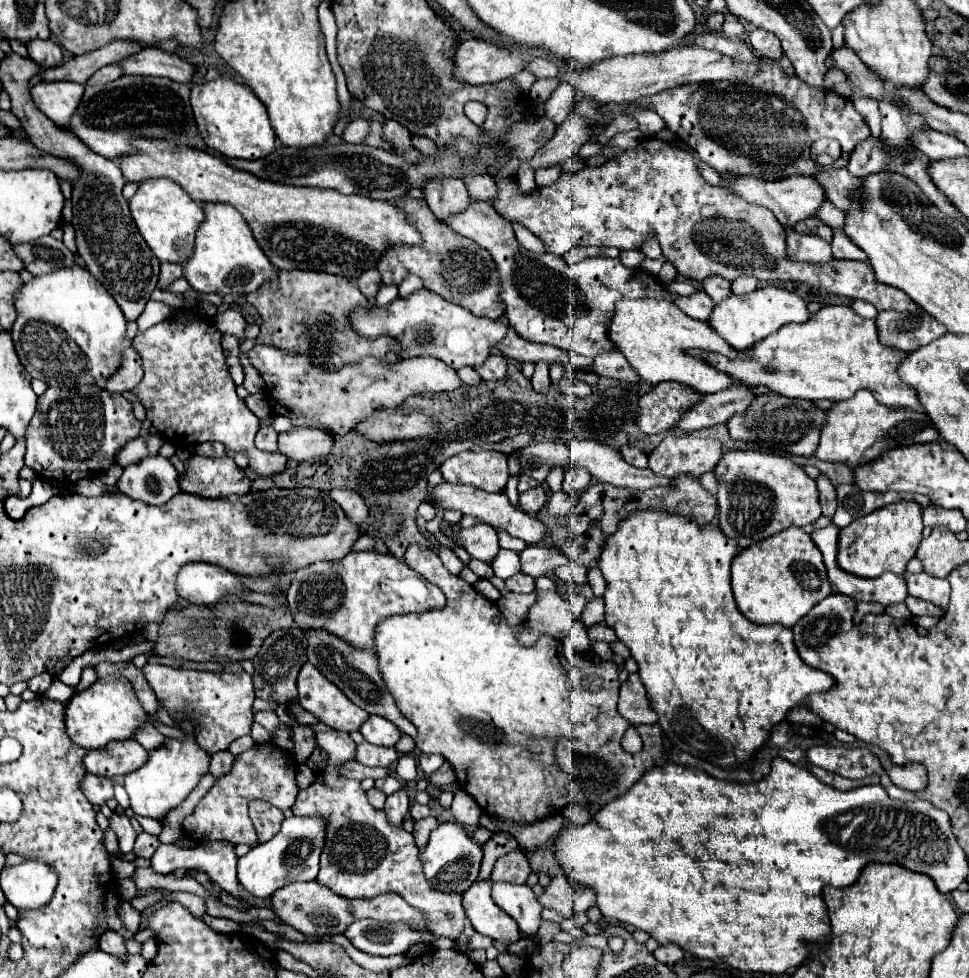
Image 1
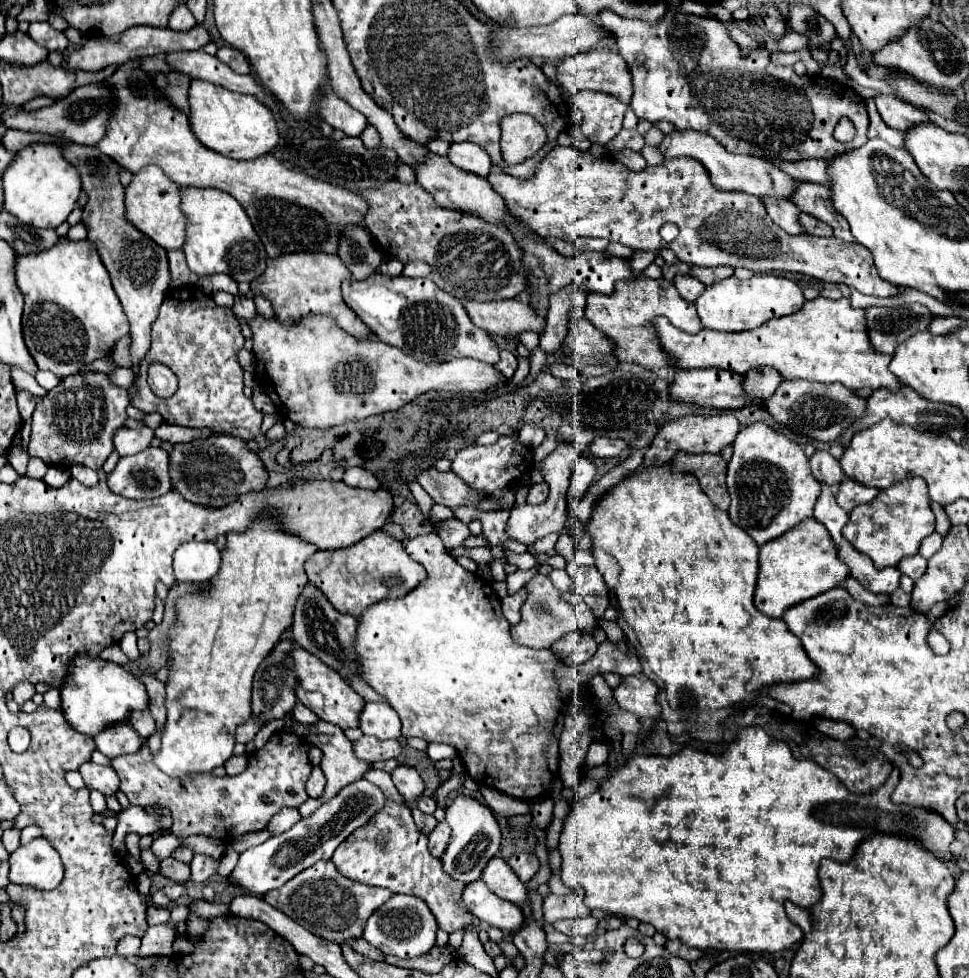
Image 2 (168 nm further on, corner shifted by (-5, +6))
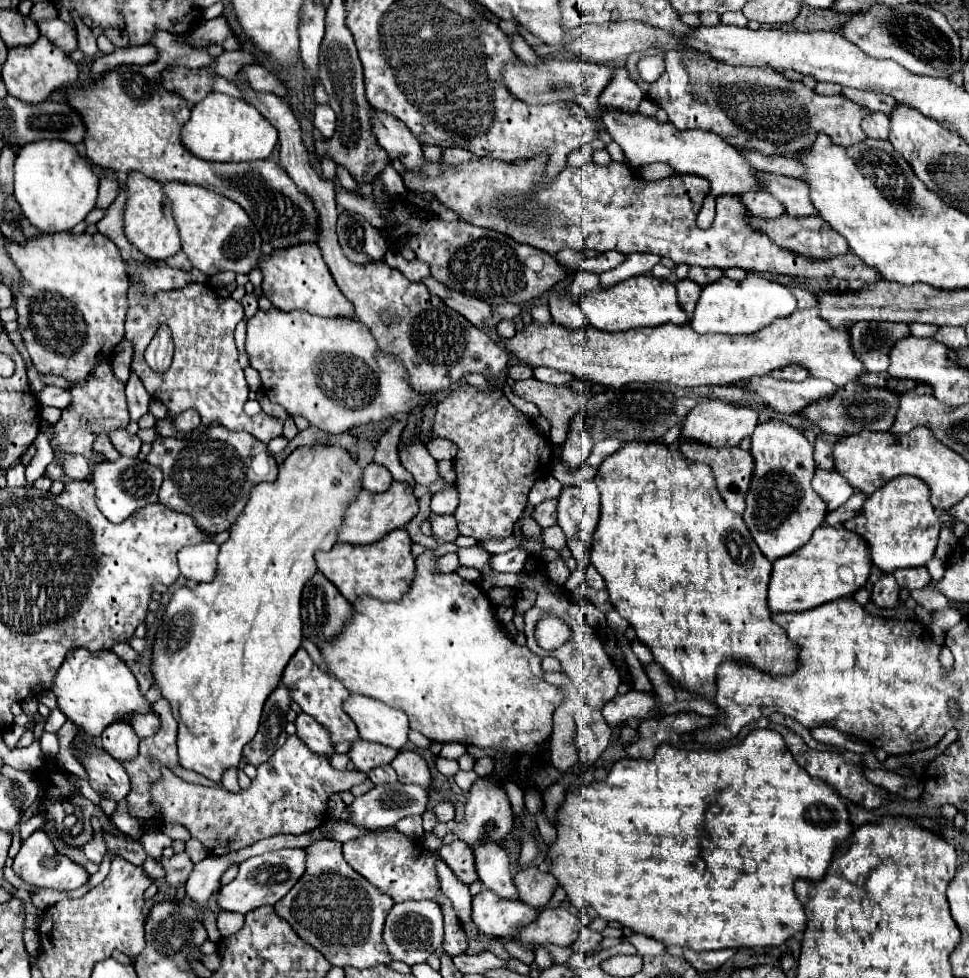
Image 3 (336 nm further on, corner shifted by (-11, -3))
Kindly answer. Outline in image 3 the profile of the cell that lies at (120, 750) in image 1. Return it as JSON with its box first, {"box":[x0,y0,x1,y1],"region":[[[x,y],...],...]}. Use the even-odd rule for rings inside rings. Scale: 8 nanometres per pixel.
{"box":[101,721,139,761],"region":[[[127,721],[111,723],[101,735],[101,745],[111,757],[119,761],[131,761],[139,753],[139,737],[135,731],[131,731]]]}

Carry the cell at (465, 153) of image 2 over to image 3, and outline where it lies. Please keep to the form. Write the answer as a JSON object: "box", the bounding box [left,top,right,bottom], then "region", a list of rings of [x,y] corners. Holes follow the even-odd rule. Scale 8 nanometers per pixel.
{"box":[443,147,479,165],"region":[[[449,147],[443,151],[443,161],[449,163],[449,165],[459,165],[459,163],[469,163],[469,161],[475,161],[479,159],[477,155],[473,155],[471,151],[467,149],[457,149],[457,147]]]}

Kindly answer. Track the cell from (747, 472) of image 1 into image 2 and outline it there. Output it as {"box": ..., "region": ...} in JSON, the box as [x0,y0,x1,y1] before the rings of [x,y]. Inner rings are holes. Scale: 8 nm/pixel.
{"box":[727,420,821,546],"region":[[[759,420],[739,430],[733,448],[735,452],[727,472],[731,494],[729,516],[759,546],[783,536],[799,522],[813,516],[821,484],[813,478],[809,460],[797,442]]]}

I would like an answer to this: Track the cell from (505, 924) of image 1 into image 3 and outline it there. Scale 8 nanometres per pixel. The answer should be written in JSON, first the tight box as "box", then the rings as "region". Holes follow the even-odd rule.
{"box":[473,891,539,939],"region":[[[481,891],[473,897],[473,923],[487,937],[509,939],[535,921],[539,909],[525,905],[523,901],[507,901],[493,895],[493,891]]]}

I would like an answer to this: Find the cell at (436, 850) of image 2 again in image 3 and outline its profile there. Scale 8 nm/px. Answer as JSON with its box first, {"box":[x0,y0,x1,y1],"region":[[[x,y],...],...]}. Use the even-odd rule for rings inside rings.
{"box":[437,839,477,885],"region":[[[457,839],[457,841],[449,843],[449,845],[443,845],[437,851],[437,857],[451,867],[451,871],[459,877],[459,881],[469,885],[469,883],[473,883],[477,879],[473,849],[469,845],[465,845],[463,841]]]}

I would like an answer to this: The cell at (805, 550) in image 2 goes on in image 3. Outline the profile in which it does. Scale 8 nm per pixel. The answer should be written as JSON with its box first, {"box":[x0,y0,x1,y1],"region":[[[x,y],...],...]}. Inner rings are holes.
{"box":[769,525,871,611],"region":[[[821,525],[815,529],[815,535],[799,551],[773,561],[773,575],[769,581],[769,611],[807,611],[823,603],[849,597],[861,589],[869,577],[871,559],[867,543],[847,531],[835,529],[831,525]]]}

